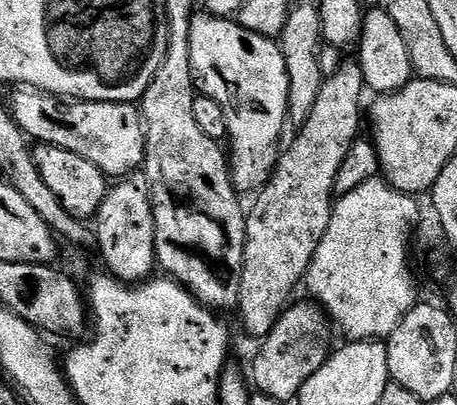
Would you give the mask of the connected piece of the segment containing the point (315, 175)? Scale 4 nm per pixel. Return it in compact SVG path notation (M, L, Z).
M343 60L338 70L323 80L320 95L316 95L316 104L312 106L312 115L308 115L306 122L295 132L298 134L295 135L294 142L287 149L281 150L269 181L257 190L255 197L258 198L255 199L254 206L249 206L240 299L236 313L237 316L242 316L242 325L250 337L265 339L270 334L291 300L290 292L301 283L305 273L311 272L314 256L324 239L324 231L328 231L328 223L334 210L336 171L340 171L340 163L344 163L352 143L359 140L361 133L358 132L362 129L362 121L364 125L364 105L362 109L361 101L362 93L366 92L366 80L357 60Z

